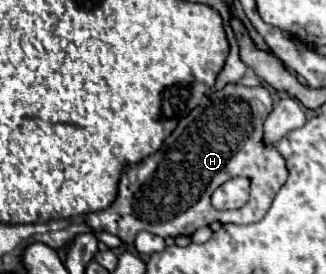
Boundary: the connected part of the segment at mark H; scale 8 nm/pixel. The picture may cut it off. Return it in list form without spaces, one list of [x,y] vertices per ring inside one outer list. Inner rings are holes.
[[[234,83],[232,87],[228,85],[222,91],[216,91],[212,95],[212,105],[206,111],[194,111],[188,117],[184,117],[174,133],[166,139],[166,143],[160,147],[162,151],[156,151],[154,155],[142,159],[138,165],[128,165],[122,171],[122,181],[120,181],[120,191],[116,201],[100,211],[100,213],[88,213],[84,221],[96,229],[96,231],[106,231],[122,239],[126,247],[134,245],[134,239],[140,231],[150,231],[160,237],[178,237],[178,235],[192,235],[196,229],[206,227],[214,221],[226,225],[226,223],[236,223],[236,225],[248,225],[260,221],[274,195],[278,189],[284,185],[288,177],[288,167],[286,163],[278,163],[278,153],[276,149],[268,147],[262,137],[264,137],[264,117],[272,111],[272,97],[264,87],[244,87],[240,83]],[[234,177],[246,177],[250,181],[250,199],[242,209],[236,211],[218,211],[210,203],[210,195],[214,189],[224,185],[226,181]]]

